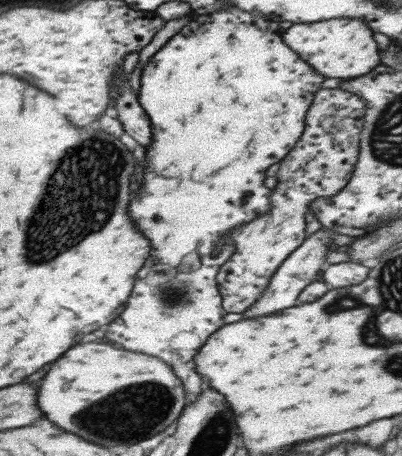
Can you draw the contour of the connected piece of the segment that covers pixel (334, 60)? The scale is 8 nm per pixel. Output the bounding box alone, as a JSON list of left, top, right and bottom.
[281,19,379,81]

